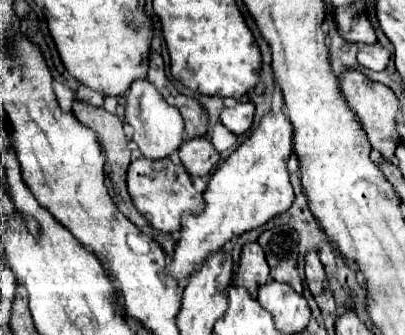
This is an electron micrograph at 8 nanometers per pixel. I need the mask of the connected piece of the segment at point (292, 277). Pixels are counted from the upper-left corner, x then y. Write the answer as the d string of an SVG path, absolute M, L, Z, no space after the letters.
M280 226L278 230L264 230L258 238L264 248L272 280L290 284L296 292L302 292L302 278L298 274L298 234L290 226Z

